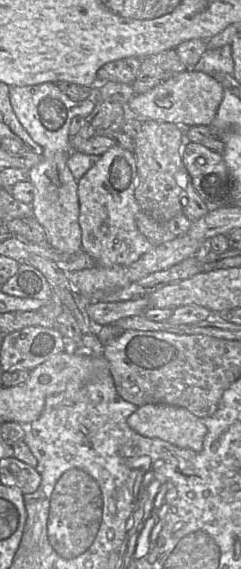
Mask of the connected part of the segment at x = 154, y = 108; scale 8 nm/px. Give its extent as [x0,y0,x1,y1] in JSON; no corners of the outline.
[128,68,224,128]

